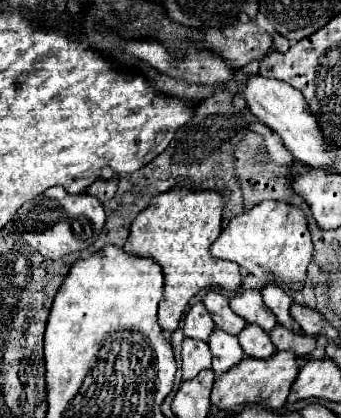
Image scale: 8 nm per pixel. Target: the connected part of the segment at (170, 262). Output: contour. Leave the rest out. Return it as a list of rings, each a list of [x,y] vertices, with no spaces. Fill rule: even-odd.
[[[171,189],[167,193],[161,193],[157,197],[151,199],[149,207],[143,209],[131,223],[129,229],[129,243],[127,243],[127,251],[129,255],[135,257],[149,257],[155,263],[159,263],[163,277],[165,277],[165,295],[159,301],[159,327],[163,331],[175,331],[179,325],[179,319],[185,311],[185,307],[189,305],[189,301],[205,291],[205,289],[223,289],[227,293],[237,293],[241,287],[241,273],[239,273],[239,265],[233,261],[223,261],[223,259],[215,259],[209,255],[209,247],[211,243],[219,237],[221,233],[221,207],[223,201],[215,191],[189,191],[189,189]]]

